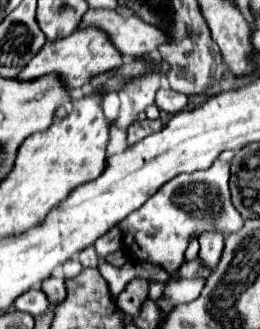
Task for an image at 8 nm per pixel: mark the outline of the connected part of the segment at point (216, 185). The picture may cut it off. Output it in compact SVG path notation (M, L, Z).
M218 159L206 171L184 173L162 185L158 193L154 193L138 211L128 215L118 225L124 235L122 243L126 253L130 255L132 251L142 261L150 261L164 267L166 271L174 271L184 261L184 253L192 233L202 233L210 229L222 233L238 231L244 225L244 219L230 201L228 177L230 177L230 165Z

